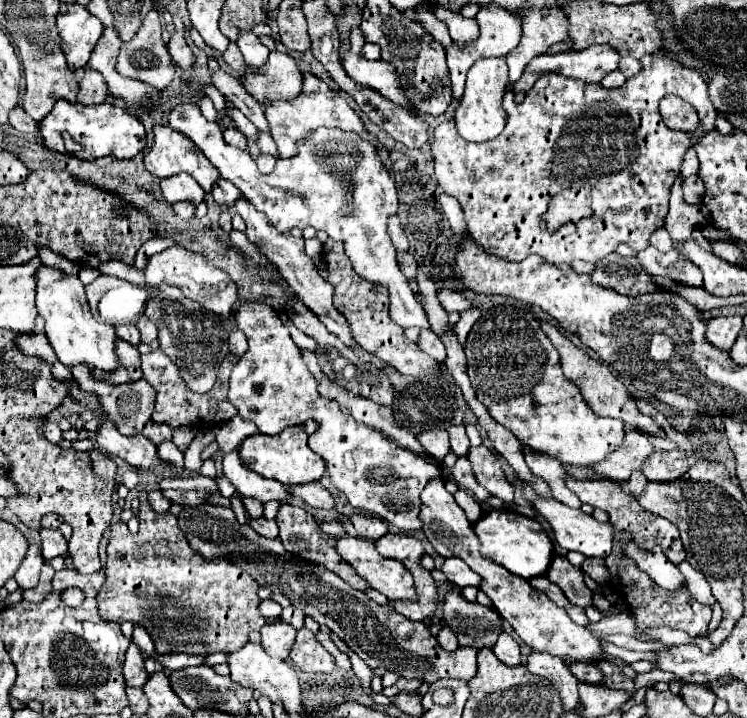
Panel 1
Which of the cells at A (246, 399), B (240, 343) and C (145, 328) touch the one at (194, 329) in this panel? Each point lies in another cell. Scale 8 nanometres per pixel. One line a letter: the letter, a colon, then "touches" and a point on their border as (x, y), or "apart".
A: touches (234, 321)
B: touches (227, 340)
C: touches (154, 324)

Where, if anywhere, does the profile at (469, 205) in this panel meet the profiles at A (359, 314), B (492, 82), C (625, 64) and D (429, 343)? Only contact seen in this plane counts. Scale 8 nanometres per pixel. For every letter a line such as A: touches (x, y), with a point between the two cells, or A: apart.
A: apart
B: touches (491, 138)
C: touches (637, 72)
D: apart

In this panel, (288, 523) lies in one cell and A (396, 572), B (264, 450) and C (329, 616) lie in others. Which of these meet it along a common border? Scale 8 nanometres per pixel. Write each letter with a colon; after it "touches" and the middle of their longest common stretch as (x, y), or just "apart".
A: touches (350, 564)
B: apart
C: touches (320, 564)

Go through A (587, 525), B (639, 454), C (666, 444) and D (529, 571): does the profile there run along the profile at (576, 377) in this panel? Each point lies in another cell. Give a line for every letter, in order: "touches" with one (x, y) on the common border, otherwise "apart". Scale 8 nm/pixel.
A: apart
B: touches (635, 428)
C: touches (654, 435)
D: apart

